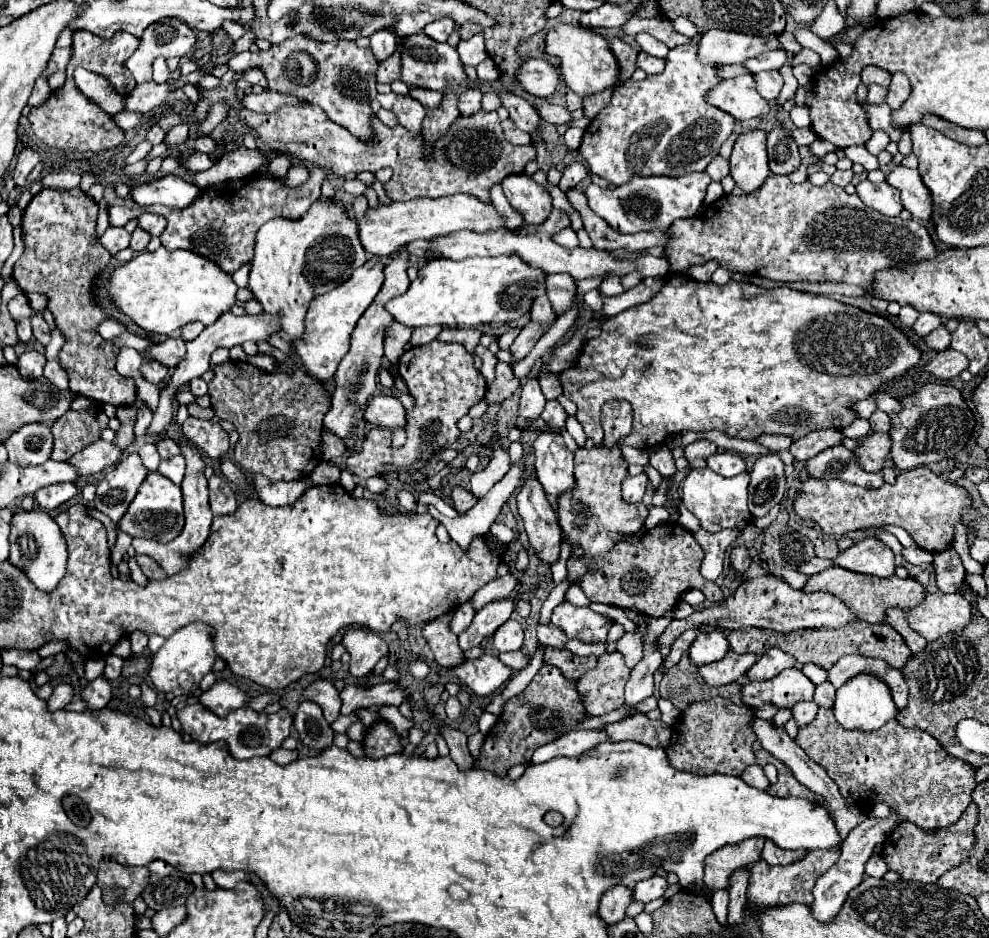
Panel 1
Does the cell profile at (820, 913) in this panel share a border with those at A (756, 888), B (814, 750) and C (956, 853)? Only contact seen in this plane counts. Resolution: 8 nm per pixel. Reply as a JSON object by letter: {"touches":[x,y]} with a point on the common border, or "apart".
{"A":{"touches":[822,874]},"B":{"touches":[896,812]},"C":{"touches":[891,832]}}

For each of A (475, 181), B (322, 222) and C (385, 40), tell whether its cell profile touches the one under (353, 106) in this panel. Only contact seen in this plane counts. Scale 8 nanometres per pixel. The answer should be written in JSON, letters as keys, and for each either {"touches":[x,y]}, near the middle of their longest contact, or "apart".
{"A":{"touches":[328,116]},"B":"apart","C":{"touches":[374,55]}}

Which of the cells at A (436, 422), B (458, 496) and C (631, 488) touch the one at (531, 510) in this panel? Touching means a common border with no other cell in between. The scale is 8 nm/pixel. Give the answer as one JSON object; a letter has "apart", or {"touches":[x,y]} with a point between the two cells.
{"A":"apart","B":"apart","C":"apart"}

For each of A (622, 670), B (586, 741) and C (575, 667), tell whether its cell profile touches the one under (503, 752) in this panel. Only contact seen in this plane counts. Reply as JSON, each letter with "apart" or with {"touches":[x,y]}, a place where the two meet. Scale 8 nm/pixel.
{"A":{"touches":[580,698]},"B":{"touches":[548,742]},"C":{"touches":[560,671]}}

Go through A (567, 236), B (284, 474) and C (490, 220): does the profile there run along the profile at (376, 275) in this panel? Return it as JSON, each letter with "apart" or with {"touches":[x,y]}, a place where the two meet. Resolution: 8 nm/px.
{"A":"apart","B":{"touches":[313,377]},"C":{"touches":[377,257]}}

